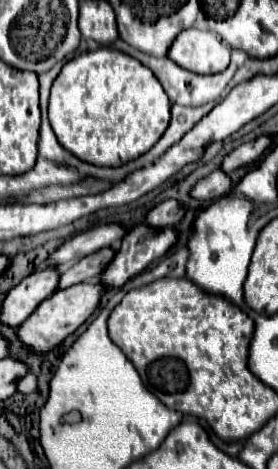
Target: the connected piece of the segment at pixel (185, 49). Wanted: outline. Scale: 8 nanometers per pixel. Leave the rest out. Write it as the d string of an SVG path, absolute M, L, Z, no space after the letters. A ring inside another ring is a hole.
M188 28L182 30L182 34L178 34L178 38L172 42L168 58L184 70L216 74L226 70L230 62L230 48L226 48L212 32Z

